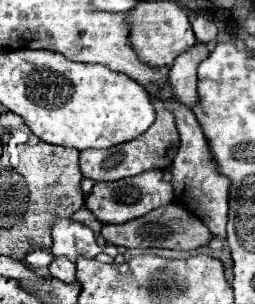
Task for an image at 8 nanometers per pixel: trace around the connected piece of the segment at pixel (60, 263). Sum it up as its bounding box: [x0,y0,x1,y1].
[48,257,76,283]

